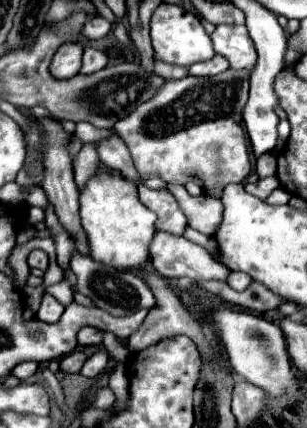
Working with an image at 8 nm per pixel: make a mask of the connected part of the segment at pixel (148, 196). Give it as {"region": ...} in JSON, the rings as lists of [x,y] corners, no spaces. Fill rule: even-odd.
{"region":[[[139,185],[139,201],[157,215],[157,229],[169,231],[173,235],[183,235],[187,227],[187,217],[179,209],[175,197],[169,191],[153,191]]]}

